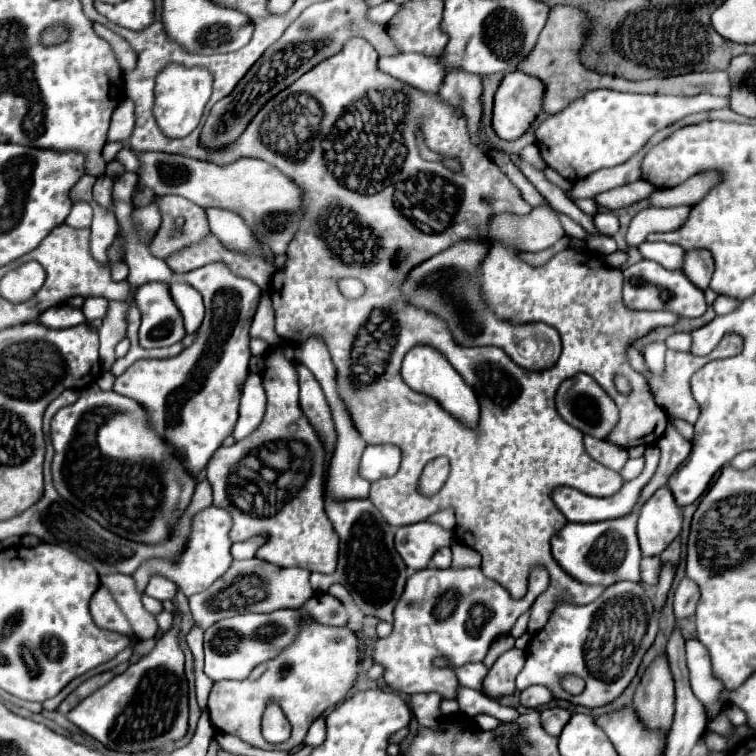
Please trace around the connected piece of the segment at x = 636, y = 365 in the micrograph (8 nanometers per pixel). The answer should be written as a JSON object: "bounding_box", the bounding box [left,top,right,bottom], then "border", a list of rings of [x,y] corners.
{"bounding_box":[627,348,653,396],"border":[[[629,348],[629,350],[627,350],[627,356],[629,356],[629,362],[631,362],[633,370],[637,370],[637,372],[641,372],[641,374],[645,376],[645,380],[647,380],[647,388],[649,388],[649,392],[651,392],[651,396],[653,396],[653,390],[651,390],[651,386],[649,386],[649,368],[647,368],[643,356],[639,354],[637,348]]]}

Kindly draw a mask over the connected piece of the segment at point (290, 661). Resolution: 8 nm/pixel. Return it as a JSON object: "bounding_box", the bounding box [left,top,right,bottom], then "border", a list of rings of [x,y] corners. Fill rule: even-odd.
{"bounding_box":[209,620,359,750],"border":[[[311,620],[301,624],[295,642],[287,646],[277,658],[253,668],[245,680],[215,682],[209,694],[209,714],[217,730],[233,734],[243,742],[261,750],[289,750],[301,744],[309,726],[325,708],[341,702],[353,688],[359,674],[359,642],[351,628],[331,628]],[[275,702],[293,726],[289,740],[283,744],[269,744],[261,736],[261,706]]]}

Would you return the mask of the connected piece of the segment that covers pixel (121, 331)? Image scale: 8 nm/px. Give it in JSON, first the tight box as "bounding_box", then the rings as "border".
{"bounding_box":[99,302,129,370],"border":[[[109,302],[109,314],[103,320],[103,326],[99,328],[101,338],[101,364],[103,370],[111,370],[111,364],[115,362],[115,346],[119,340],[125,338],[125,314],[129,306],[125,302]]]}

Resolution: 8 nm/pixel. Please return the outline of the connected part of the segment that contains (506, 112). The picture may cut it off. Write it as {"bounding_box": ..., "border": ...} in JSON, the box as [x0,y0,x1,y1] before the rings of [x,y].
{"bounding_box":[493,72,545,140],"border":[[[509,72],[497,94],[495,94],[495,106],[493,106],[493,128],[497,132],[499,138],[503,140],[517,140],[521,138],[529,128],[531,124],[535,122],[535,118],[541,114],[541,100],[543,100],[543,94],[545,94],[545,88],[541,84],[541,80],[537,80],[535,76],[529,76],[525,72]]]}

